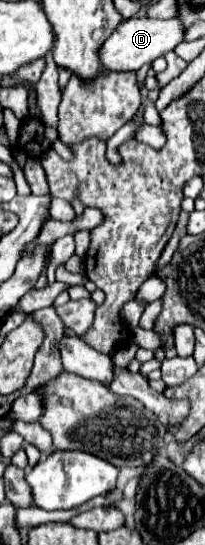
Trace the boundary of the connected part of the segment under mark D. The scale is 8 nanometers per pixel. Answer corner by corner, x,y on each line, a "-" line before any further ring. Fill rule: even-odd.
134,17
122,21
114,33
104,41
98,51
100,63
108,71
138,71
144,63
152,63
154,59
162,57
164,53
172,51
184,37
184,29
178,19
148,19
148,17

